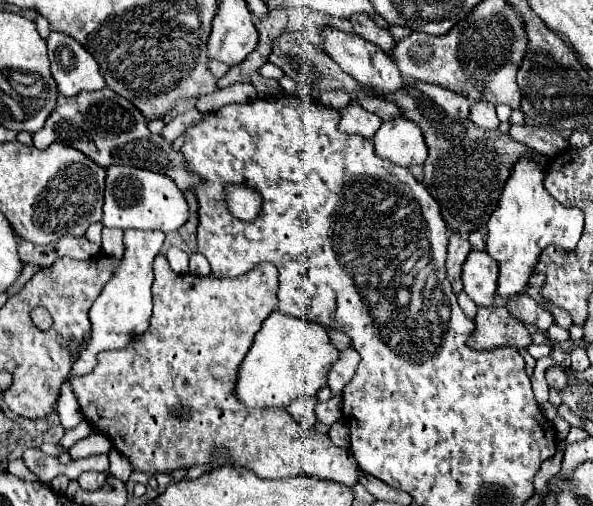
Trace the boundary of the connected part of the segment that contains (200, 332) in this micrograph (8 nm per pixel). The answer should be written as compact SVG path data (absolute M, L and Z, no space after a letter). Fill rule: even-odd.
M158 255L154 261L154 275L154 307L148 329L142 335L134 335L124 349L98 355L94 371L74 379L74 393L78 395L80 409L90 425L106 433L116 451L130 459L136 471L166 473L192 465L212 465L214 449L226 449L230 465L250 467L262 479L312 475L342 485L356 485L360 475L356 459L348 449L336 447L326 433L294 423L294 419L286 415L286 409L268 407L262 411L250 411L234 399L234 375L238 363L242 363L254 335L278 303L276 267L262 263L238 279L220 279L214 275L200 277L192 273L178 275L170 269L166 257Z

